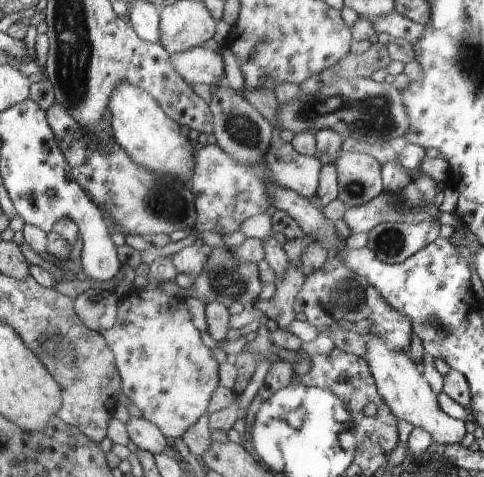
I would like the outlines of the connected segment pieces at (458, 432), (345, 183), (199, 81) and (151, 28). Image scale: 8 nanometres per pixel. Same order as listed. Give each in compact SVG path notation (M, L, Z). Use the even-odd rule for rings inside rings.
M366 335L367 343L364 358L367 360L372 373L379 397L386 403L391 413L397 420L405 420L414 428L425 430L434 443L441 445L458 444L466 434L465 421L446 416L436 402L436 393L430 388L430 384L416 368L416 364L410 360L408 354L394 351L386 346L384 338L376 335Z
M343 148L332 165L339 180L338 199L350 207L368 203L384 190L383 166L369 154Z
M202 46L172 55L174 68L193 85L216 86L225 78L225 64L220 52Z
M136 1L129 6L130 21L138 36L146 42L158 43L160 38L160 9L146 1Z

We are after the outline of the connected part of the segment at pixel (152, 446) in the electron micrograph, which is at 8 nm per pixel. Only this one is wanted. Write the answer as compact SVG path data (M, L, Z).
M130 417L127 422L127 433L138 449L151 452L153 455L162 453L168 444L165 433L144 418Z

